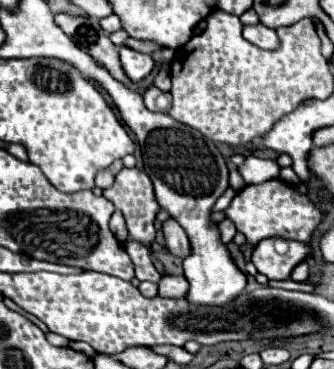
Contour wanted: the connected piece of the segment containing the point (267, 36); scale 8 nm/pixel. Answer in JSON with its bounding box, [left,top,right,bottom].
[243,25,279,49]

